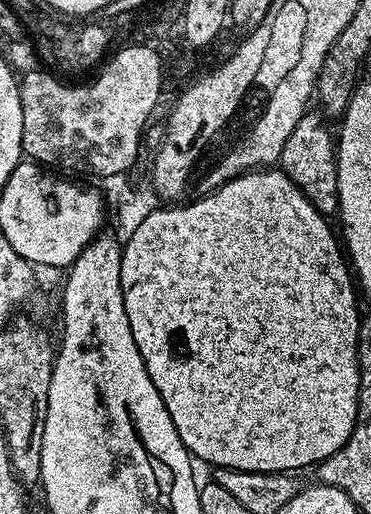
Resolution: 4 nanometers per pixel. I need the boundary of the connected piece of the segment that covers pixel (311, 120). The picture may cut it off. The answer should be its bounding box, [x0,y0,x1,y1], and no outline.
[277,111,338,219]

